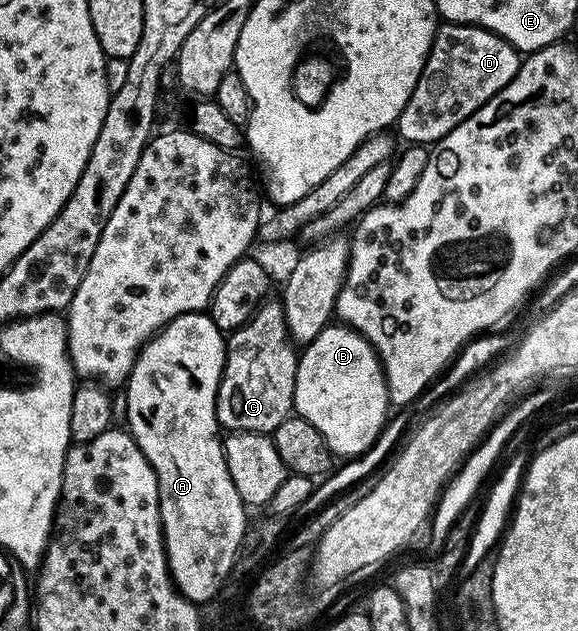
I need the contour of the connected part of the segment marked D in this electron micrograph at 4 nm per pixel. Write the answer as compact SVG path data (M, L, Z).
M442 23L438 27L433 45L429 51L427 62L423 66L423 74L419 74L419 82L407 102L407 106L399 114L395 125L398 137L409 140L410 145L424 144L432 146L442 140L455 126L462 124L468 116L475 114L488 102L503 86L507 86L521 69L523 56L516 48L509 45L501 36L496 36L491 30L480 28L478 24L450 24Z

